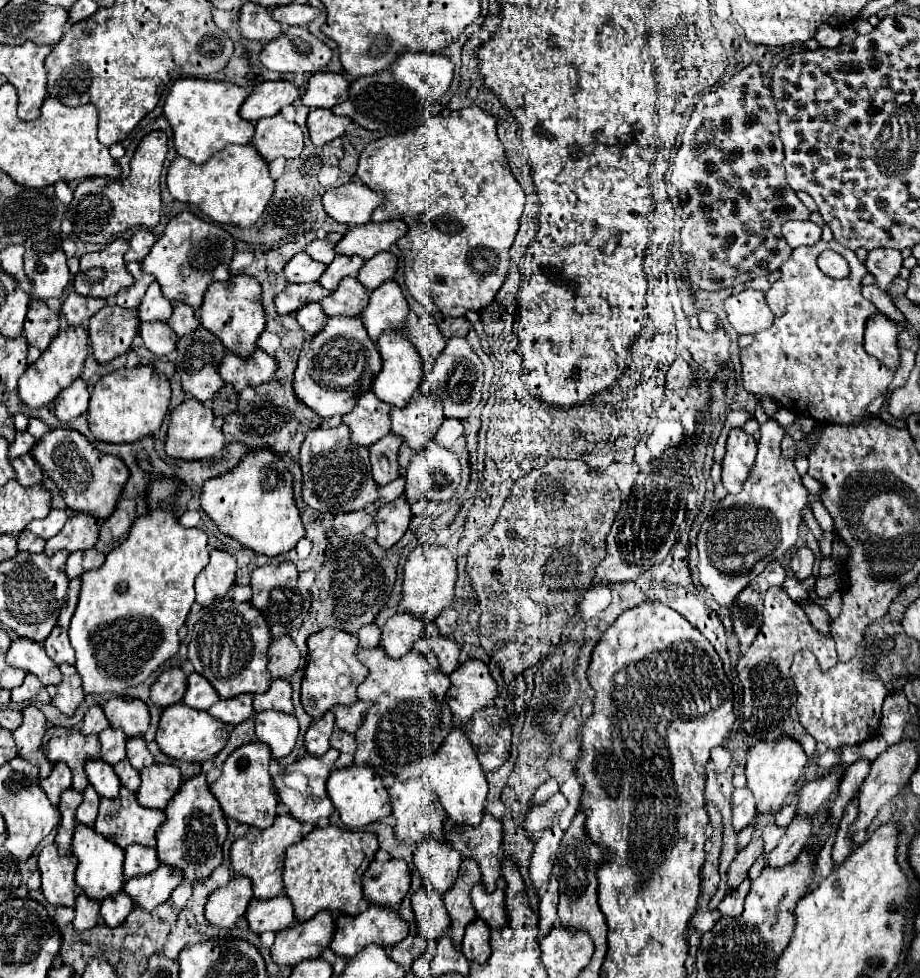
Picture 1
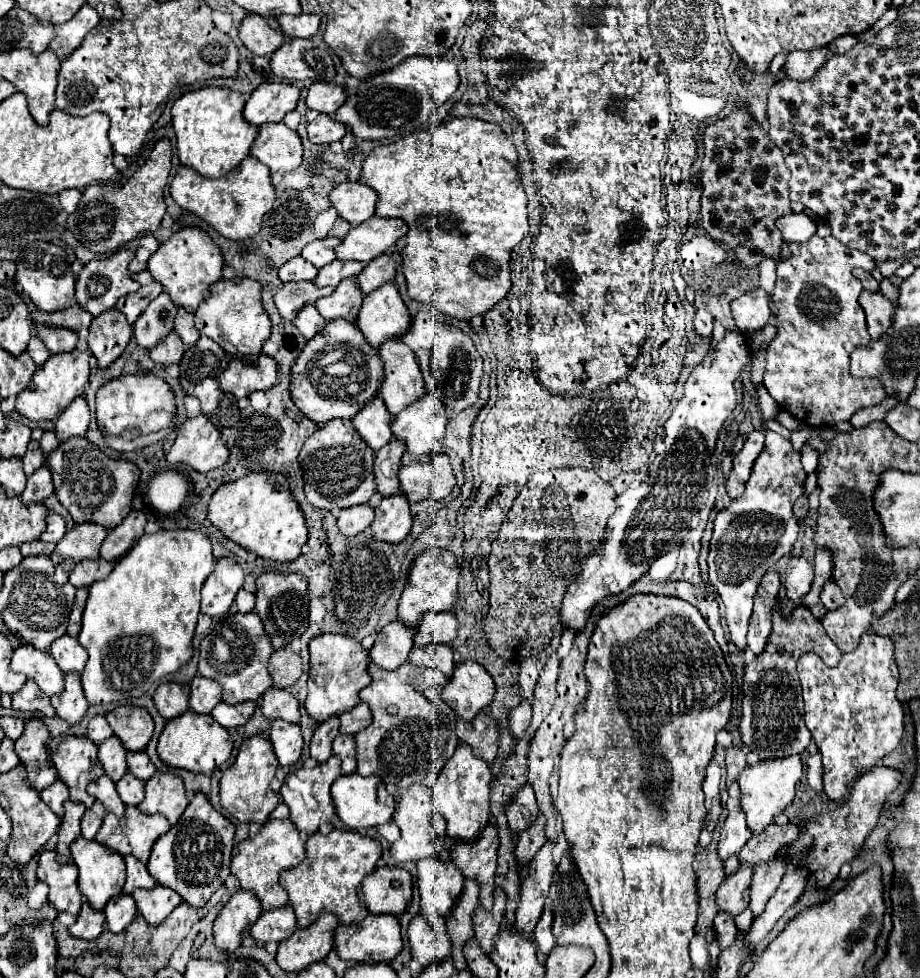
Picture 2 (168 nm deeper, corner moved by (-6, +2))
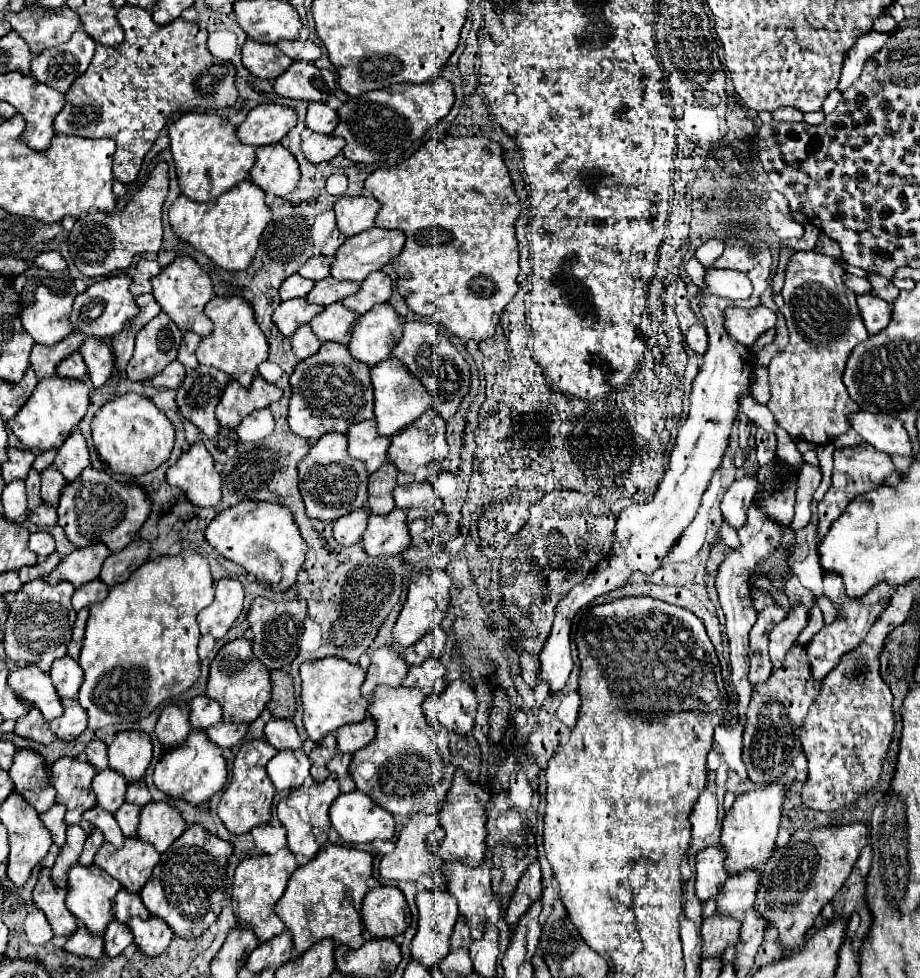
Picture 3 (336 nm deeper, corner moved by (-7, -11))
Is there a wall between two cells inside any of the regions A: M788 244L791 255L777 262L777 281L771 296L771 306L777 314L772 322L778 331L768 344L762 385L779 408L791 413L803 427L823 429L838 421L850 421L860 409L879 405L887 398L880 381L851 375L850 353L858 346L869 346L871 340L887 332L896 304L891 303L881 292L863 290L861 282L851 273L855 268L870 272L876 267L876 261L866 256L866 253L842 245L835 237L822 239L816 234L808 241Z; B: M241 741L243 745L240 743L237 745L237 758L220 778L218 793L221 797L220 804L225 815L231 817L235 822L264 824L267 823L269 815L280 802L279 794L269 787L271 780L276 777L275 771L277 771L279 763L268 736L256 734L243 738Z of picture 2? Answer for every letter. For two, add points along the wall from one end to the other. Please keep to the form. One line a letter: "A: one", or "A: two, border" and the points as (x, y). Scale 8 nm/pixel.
A: two, border (863, 290), (858, 296), (858, 303), (865, 315), (866, 330), (872, 339)
B: one

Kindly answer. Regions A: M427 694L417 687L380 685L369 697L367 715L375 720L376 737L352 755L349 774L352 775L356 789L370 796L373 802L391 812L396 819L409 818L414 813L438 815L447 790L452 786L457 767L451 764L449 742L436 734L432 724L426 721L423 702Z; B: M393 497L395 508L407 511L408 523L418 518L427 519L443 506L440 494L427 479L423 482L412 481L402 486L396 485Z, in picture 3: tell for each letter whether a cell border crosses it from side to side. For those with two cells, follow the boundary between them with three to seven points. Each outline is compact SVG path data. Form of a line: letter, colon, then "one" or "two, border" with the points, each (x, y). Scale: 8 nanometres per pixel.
A: one
B: one

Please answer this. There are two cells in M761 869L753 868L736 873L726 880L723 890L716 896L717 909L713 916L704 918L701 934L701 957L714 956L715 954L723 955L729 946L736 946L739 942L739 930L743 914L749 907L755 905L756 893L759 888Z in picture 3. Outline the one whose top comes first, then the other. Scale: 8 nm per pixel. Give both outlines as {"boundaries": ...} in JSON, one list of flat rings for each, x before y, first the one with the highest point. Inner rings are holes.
{"boundaries":[[[753,868,736,873,726,880,723,890,716,896,715,913,731,915,742,921,743,914,755,905,761,869]],[[714,913,704,918,701,926,701,957,723,955,729,946,736,946,739,942,741,921,736,917]]]}

